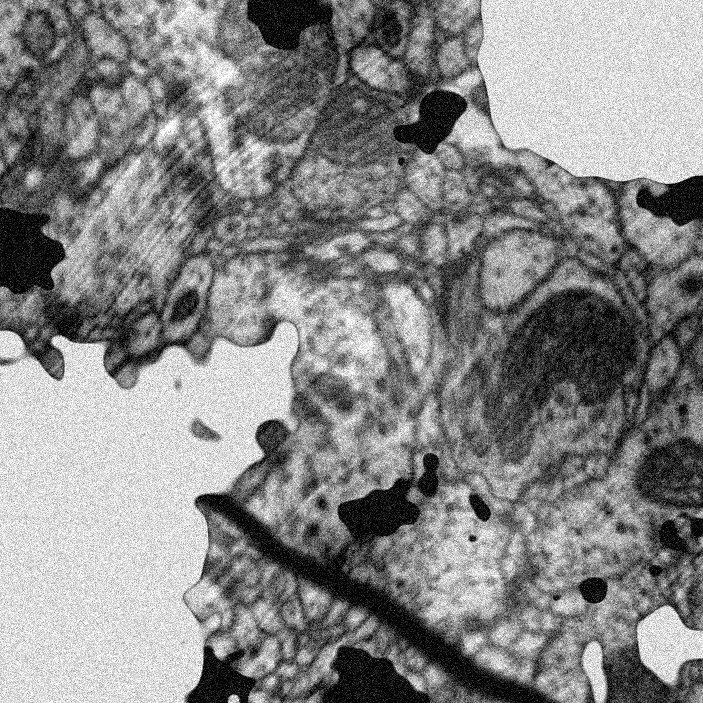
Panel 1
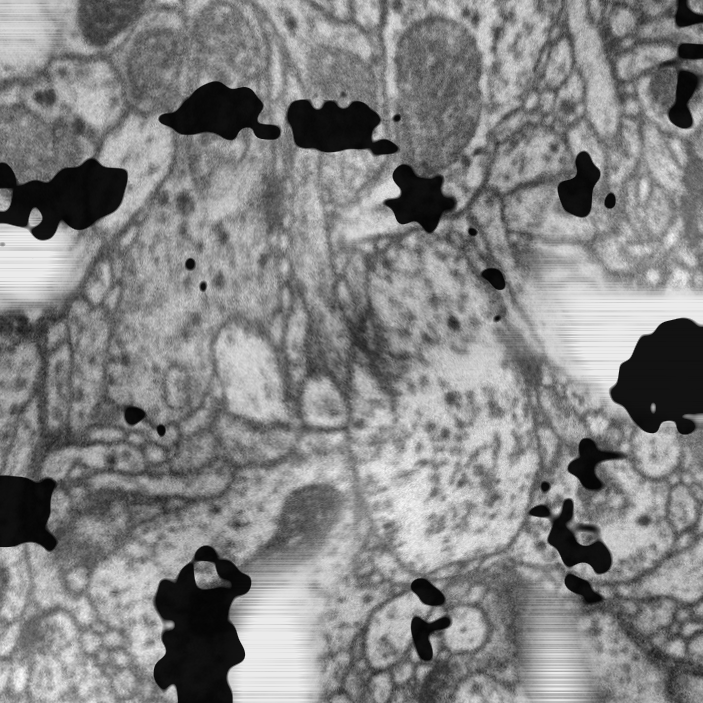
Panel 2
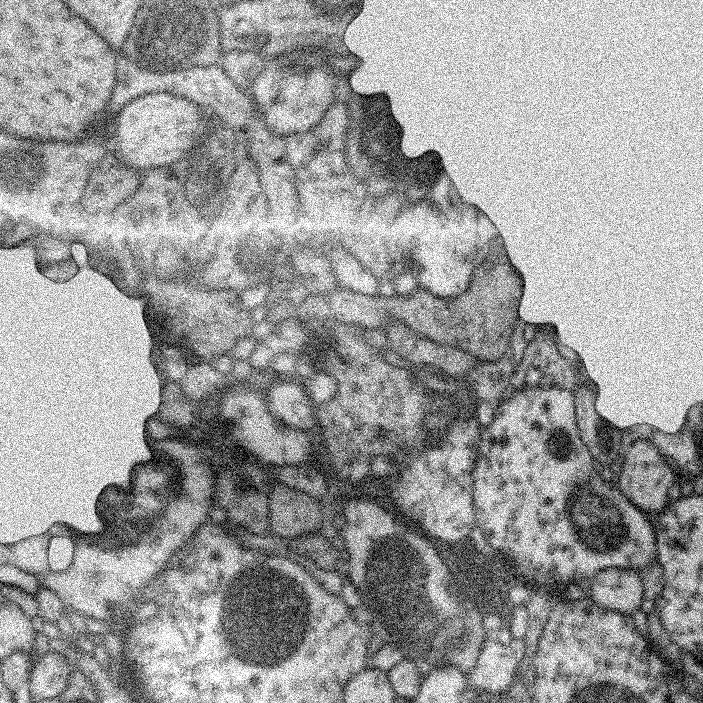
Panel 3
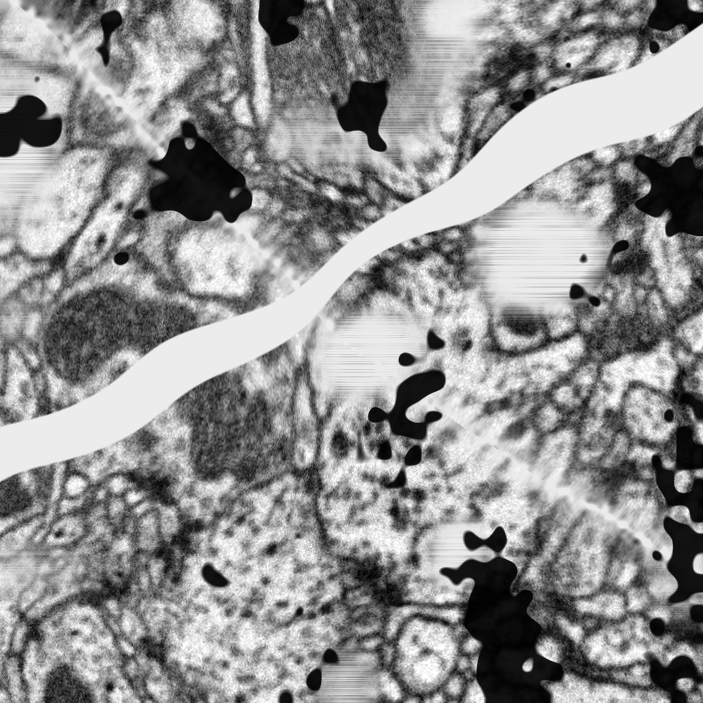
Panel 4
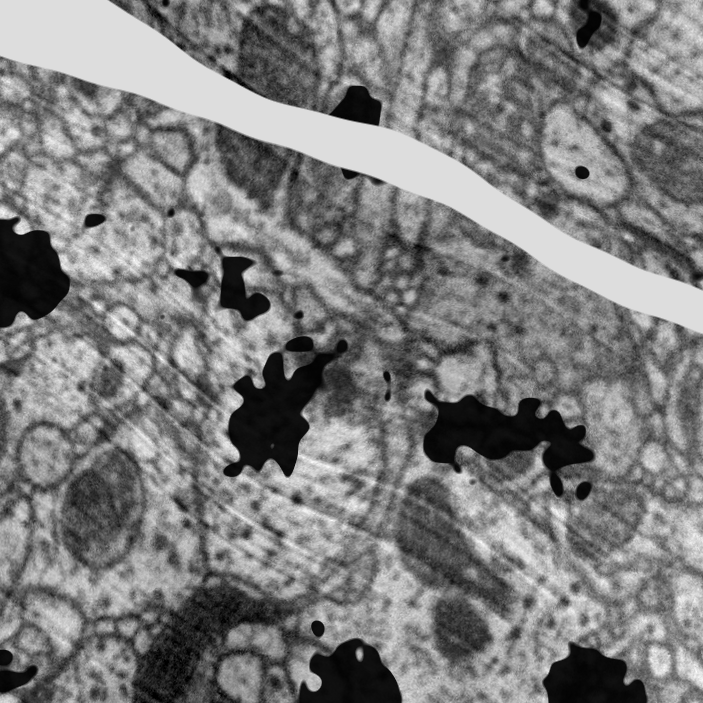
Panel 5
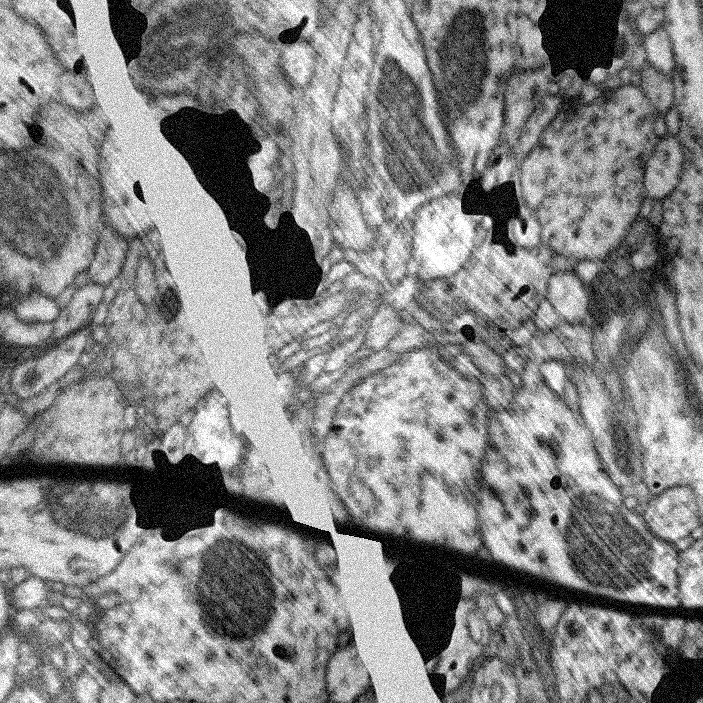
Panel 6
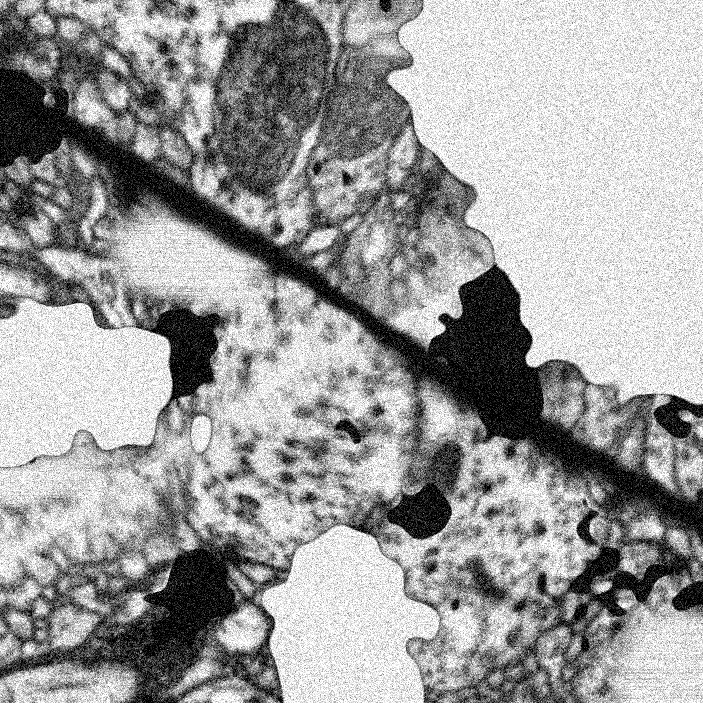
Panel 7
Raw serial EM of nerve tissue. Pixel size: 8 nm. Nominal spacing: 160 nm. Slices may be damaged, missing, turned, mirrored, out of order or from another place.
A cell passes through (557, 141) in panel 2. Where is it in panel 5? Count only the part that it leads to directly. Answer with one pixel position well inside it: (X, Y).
(152, 178)

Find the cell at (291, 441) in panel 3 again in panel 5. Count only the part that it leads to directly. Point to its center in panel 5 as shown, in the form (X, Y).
(467, 380)

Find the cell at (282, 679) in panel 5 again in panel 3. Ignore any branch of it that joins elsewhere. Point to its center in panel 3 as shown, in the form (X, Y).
(405, 677)

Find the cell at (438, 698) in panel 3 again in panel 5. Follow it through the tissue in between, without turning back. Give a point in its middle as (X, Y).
(240, 676)

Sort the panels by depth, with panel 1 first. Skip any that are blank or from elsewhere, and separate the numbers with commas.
1, 4, 7, 2, 5, 6, 3

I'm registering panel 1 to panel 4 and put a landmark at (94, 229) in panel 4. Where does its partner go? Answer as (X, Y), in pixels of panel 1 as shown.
(604, 235)

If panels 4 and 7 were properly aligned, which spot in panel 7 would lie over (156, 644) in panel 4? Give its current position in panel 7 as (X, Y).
(557, 572)

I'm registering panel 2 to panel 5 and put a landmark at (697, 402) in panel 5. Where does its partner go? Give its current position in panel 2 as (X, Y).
(22, 399)

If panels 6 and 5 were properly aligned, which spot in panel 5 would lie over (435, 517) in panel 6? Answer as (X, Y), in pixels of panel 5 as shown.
(261, 536)

